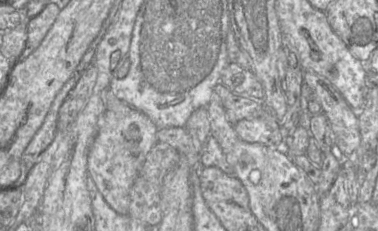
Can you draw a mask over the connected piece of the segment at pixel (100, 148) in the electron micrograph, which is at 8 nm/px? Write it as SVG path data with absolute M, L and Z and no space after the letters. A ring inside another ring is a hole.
M130 107L128 114L106 110L87 159L88 174L109 206L119 214L129 214L130 189L141 169L146 155L157 141L158 128L141 111Z

